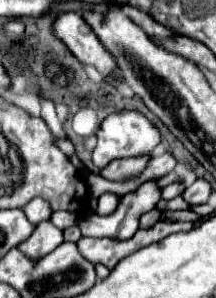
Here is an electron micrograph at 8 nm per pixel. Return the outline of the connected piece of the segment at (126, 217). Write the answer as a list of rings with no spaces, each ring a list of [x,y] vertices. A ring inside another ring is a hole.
[[[145,182],[137,192],[123,196],[113,214],[85,216],[79,224],[81,236],[129,240],[139,230],[139,218],[157,206],[159,194],[161,190],[155,186],[155,182]]]

